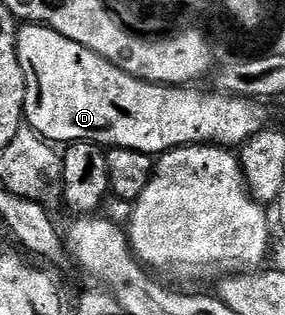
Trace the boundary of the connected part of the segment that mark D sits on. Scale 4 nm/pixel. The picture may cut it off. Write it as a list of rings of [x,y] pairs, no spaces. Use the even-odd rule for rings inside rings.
[[[24,23],[17,30],[16,52],[26,81],[25,120],[40,138],[52,145],[99,143],[105,149],[121,147],[159,157],[176,147],[211,145],[236,149],[269,126],[263,102],[225,95],[215,89],[195,91],[197,88],[192,85],[147,83],[43,23]]]

